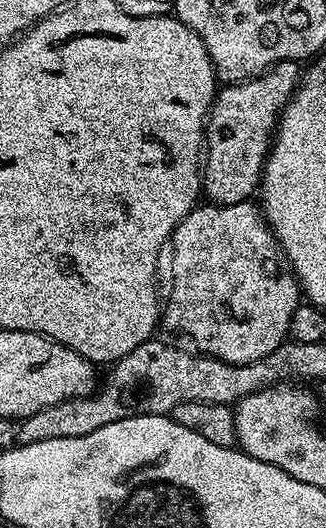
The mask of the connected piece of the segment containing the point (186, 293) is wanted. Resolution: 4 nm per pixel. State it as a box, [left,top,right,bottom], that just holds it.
[161,201,301,365]

